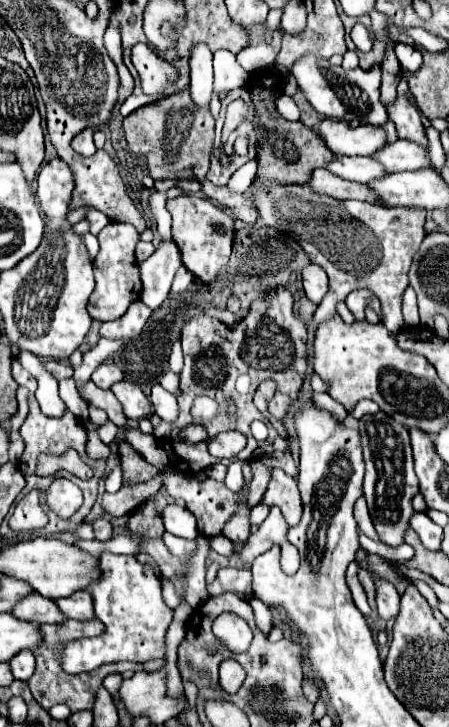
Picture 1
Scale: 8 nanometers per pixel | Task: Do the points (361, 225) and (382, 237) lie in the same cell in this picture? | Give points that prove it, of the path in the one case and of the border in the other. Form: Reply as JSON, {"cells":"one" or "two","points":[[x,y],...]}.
{"cells":"one","points":[[377,241]]}

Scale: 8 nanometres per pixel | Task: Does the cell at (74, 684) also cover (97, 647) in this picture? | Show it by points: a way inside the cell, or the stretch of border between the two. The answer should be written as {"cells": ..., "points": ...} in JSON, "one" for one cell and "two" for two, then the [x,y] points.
{"cells":"two","points":[[63,650],[62,666],[63,669],[70,674],[79,674],[94,671],[97,667],[102,667],[106,664],[118,663],[119,661],[122,661]]}

